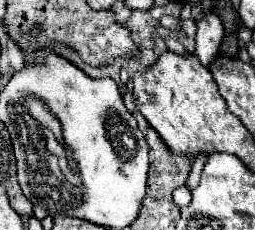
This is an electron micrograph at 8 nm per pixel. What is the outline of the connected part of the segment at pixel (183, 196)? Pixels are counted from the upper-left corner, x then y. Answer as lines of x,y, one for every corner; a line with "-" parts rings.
181,185
179,189
173,191
173,201
175,201
175,205
177,205
179,209
187,207
187,205
191,203
191,191
189,191
185,185

